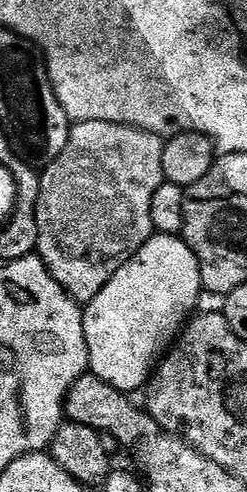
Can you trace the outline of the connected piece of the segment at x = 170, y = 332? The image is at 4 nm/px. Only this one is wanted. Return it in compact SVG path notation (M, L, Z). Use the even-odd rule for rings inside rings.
M155 234L127 264L116 270L114 277L85 305L82 325L90 359L89 371L99 376L108 386L127 394L145 389L160 357L178 339L184 325L191 319L198 295L203 295L202 271L196 254L186 245L181 235Z

